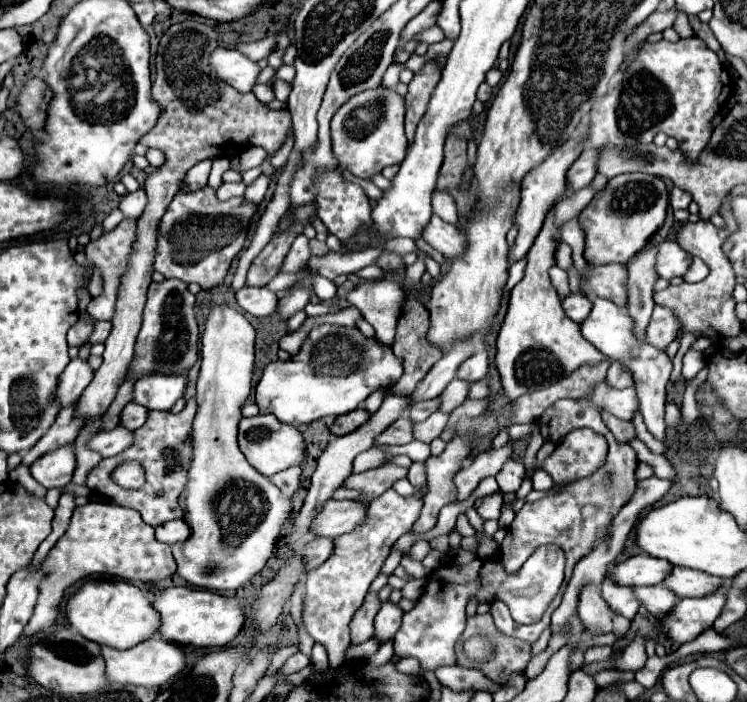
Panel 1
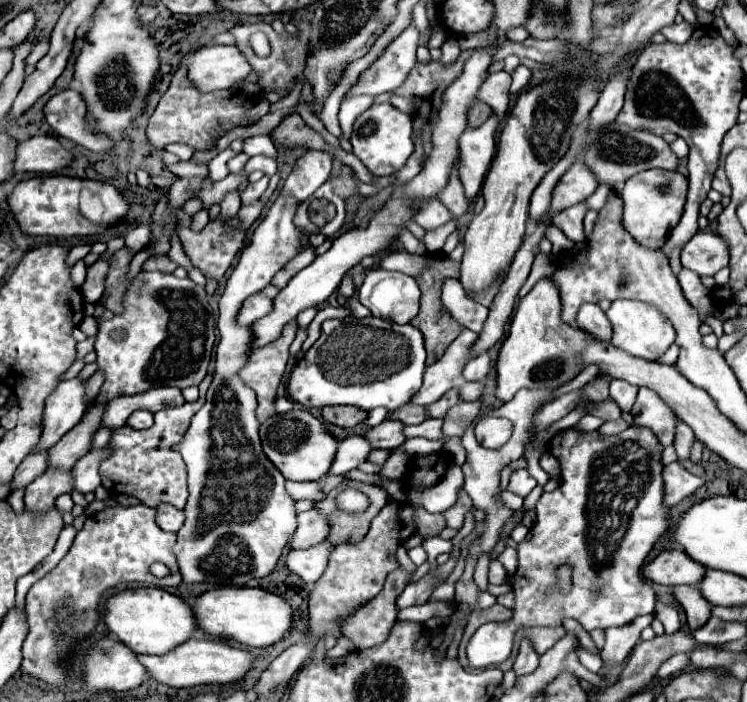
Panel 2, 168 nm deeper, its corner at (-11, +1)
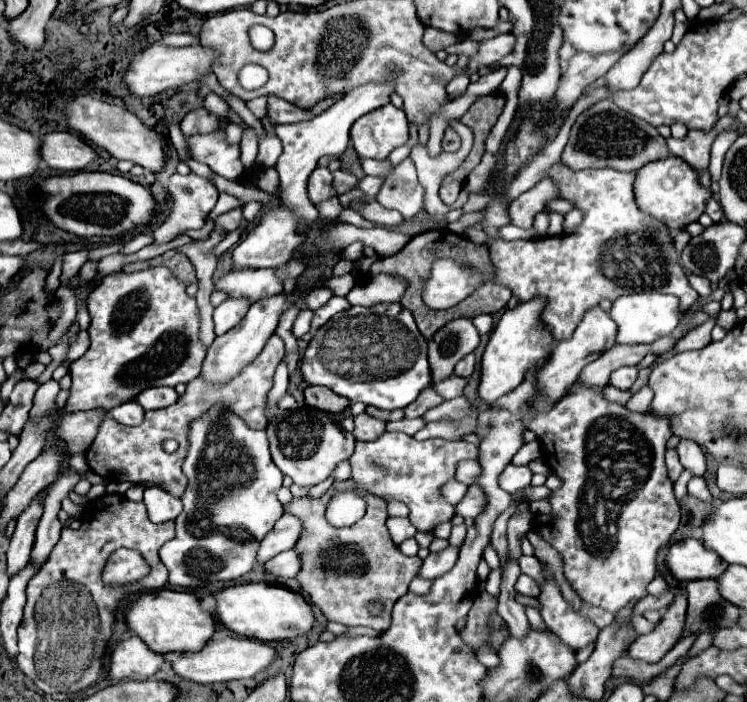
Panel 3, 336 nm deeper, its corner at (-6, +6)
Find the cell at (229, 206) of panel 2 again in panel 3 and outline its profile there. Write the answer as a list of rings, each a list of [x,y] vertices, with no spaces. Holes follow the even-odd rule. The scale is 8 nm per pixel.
[[[216,225],[214,231],[206,237],[206,239],[198,239],[192,243],[185,244],[178,248],[182,254],[186,255],[192,265],[196,267],[196,277],[198,277],[198,313],[200,313],[200,321],[202,321],[202,329],[200,329],[200,341],[210,347],[214,341],[214,327],[212,327],[212,311],[214,305],[210,303],[210,295],[214,291],[214,283],[212,283],[212,275],[216,271],[216,261],[218,257],[212,253],[212,249],[224,239],[226,229]]]

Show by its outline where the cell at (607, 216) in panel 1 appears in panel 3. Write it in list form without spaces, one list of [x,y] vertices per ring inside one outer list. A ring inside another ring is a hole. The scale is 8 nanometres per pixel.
[[[668,157],[638,169],[634,179],[634,197],[640,211],[648,213],[652,219],[666,223],[670,231],[676,231],[686,227],[688,223],[698,221],[698,217],[704,213],[710,193],[698,183],[698,173],[686,161],[682,161],[680,157]]]

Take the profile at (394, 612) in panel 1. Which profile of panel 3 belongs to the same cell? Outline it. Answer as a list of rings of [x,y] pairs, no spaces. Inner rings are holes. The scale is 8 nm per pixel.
[[[446,547],[446,549],[440,551],[440,553],[430,553],[430,555],[424,559],[424,563],[422,563],[420,571],[418,571],[418,577],[434,581],[434,579],[438,579],[440,575],[448,573],[448,571],[454,567],[456,559],[458,559],[458,547]]]

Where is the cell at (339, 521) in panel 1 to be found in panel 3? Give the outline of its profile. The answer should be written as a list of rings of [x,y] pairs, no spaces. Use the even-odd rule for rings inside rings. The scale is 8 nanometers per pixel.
[[[282,515],[280,521],[274,525],[274,529],[264,537],[258,549],[258,561],[266,563],[274,555],[286,549],[294,549],[300,537],[302,537],[302,521],[296,515]]]

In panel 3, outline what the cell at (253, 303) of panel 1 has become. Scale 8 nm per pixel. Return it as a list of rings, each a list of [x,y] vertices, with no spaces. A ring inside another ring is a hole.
[[[228,299],[228,301],[220,303],[214,309],[214,331],[216,331],[216,335],[222,335],[228,329],[232,329],[234,325],[238,325],[244,319],[248,309],[250,309],[248,299]]]

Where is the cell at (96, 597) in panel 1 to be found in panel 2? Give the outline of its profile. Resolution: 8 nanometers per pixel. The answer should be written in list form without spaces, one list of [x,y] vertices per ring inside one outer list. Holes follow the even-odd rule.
[[[137,588],[111,596],[107,602],[105,624],[111,634],[119,636],[119,640],[137,654],[167,654],[187,642],[197,630],[191,606],[163,588]]]

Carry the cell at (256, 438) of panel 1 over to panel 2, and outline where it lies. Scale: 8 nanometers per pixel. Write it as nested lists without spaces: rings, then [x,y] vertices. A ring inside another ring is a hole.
[[[293,408],[285,414],[275,414],[261,424],[259,436],[263,440],[263,452],[267,458],[287,480],[295,482],[321,480],[329,472],[337,452],[337,440],[325,430],[323,422],[305,408]]]

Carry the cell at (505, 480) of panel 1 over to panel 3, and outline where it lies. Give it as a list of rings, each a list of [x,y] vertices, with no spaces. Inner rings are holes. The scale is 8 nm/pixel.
[[[508,465],[502,475],[500,475],[500,487],[514,495],[522,489],[526,489],[530,485],[530,479],[532,479],[532,471],[528,467],[516,467],[516,465]]]

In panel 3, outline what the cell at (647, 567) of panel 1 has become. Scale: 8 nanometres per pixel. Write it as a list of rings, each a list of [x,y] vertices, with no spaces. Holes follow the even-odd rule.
[[[684,539],[670,545],[666,565],[678,581],[710,579],[718,577],[726,569],[726,563],[714,551],[708,551],[702,541],[696,539]]]

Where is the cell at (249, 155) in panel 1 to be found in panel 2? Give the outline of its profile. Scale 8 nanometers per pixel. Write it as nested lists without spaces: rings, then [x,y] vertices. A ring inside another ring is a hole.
[[[243,172],[229,174],[227,178],[219,180],[219,182],[213,182],[211,178],[205,178],[203,184],[201,184],[201,188],[193,194],[193,198],[199,198],[201,200],[201,210],[209,210],[211,206],[219,204],[227,192],[235,190],[241,184],[243,176],[245,176]]]

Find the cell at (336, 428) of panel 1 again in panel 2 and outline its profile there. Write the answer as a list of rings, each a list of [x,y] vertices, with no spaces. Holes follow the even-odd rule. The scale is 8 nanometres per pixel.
[[[327,406],[321,410],[325,422],[331,422],[341,428],[353,428],[367,418],[367,412],[355,406]]]

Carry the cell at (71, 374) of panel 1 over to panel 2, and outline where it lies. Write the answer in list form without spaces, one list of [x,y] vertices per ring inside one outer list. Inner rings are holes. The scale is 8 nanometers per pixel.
[[[73,378],[61,382],[55,388],[55,392],[51,392],[45,400],[45,410],[41,420],[43,432],[33,452],[51,448],[65,432],[69,432],[75,424],[79,424],[85,410],[87,410],[87,402],[85,402],[83,380]]]

